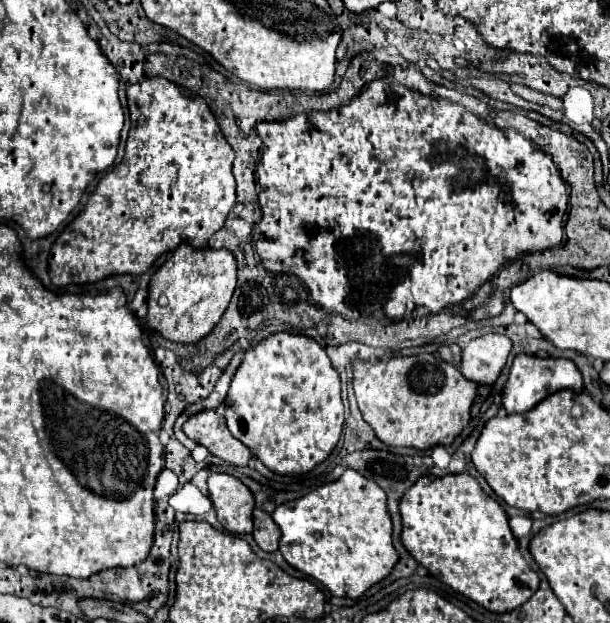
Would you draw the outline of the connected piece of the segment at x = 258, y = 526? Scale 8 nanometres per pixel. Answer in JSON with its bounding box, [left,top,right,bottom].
[252,508,282,552]

